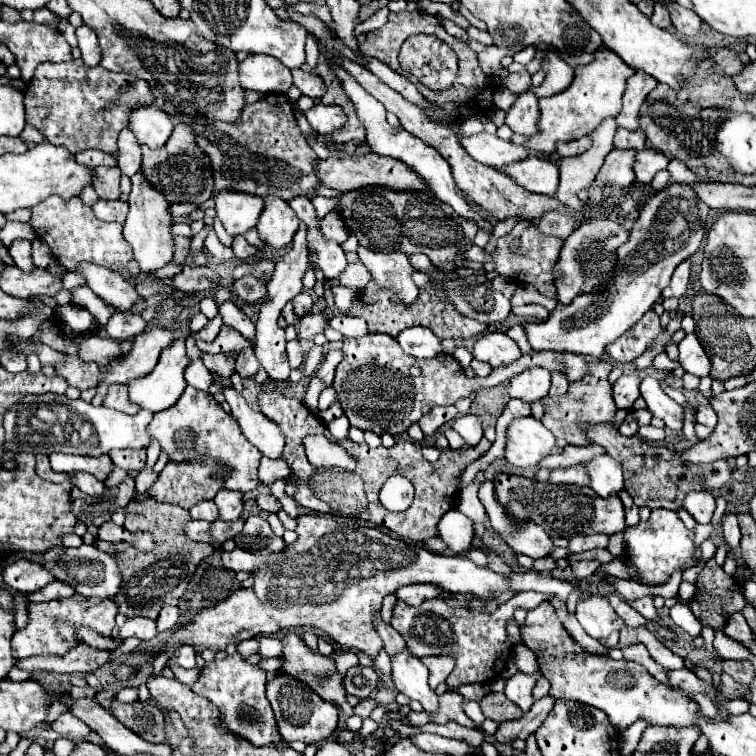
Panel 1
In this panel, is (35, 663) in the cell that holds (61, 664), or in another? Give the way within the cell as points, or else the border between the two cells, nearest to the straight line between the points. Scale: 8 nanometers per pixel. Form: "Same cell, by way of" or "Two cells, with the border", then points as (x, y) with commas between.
Same cell, by way of (48, 662)

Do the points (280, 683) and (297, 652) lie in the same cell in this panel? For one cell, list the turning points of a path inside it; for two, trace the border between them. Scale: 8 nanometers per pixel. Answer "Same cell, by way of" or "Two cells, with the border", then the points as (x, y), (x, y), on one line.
Two cells, with the border (281, 670), (286, 674), (291, 674), (291, 677), (305, 682), (305, 685), (315, 690), (321, 699), (333, 702), (340, 708)

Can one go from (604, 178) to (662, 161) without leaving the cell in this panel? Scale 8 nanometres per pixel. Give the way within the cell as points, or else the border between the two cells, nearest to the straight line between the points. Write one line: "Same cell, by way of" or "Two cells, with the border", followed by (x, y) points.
Two cells, with the border (636, 181), (636, 177), (633, 171), (633, 165), (635, 162), (635, 155), (637, 154), (637, 151)

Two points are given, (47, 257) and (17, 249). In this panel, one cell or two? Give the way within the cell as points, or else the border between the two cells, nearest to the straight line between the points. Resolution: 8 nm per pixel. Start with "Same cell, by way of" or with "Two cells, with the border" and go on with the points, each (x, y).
Two cells, with the border (31, 243), (32, 260), (35, 262), (37, 268)

